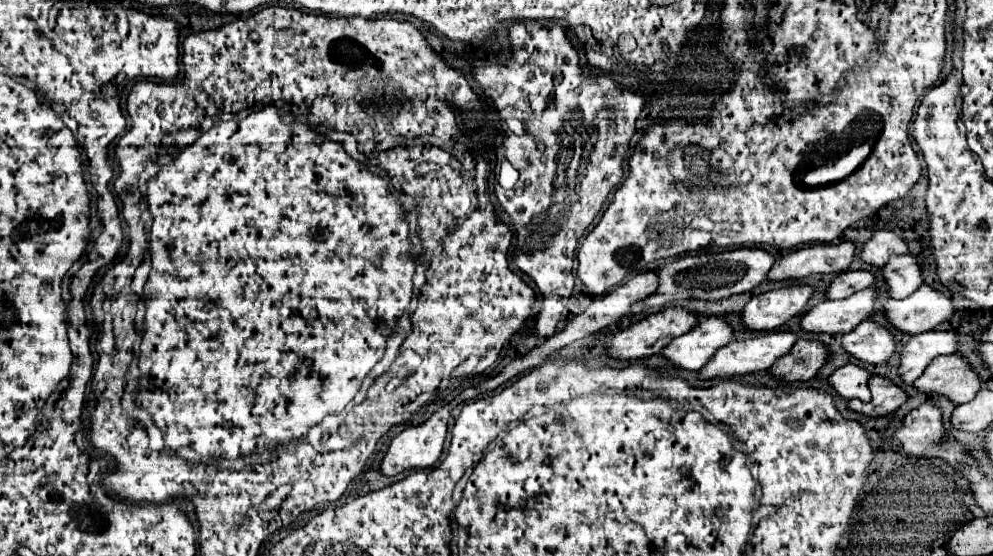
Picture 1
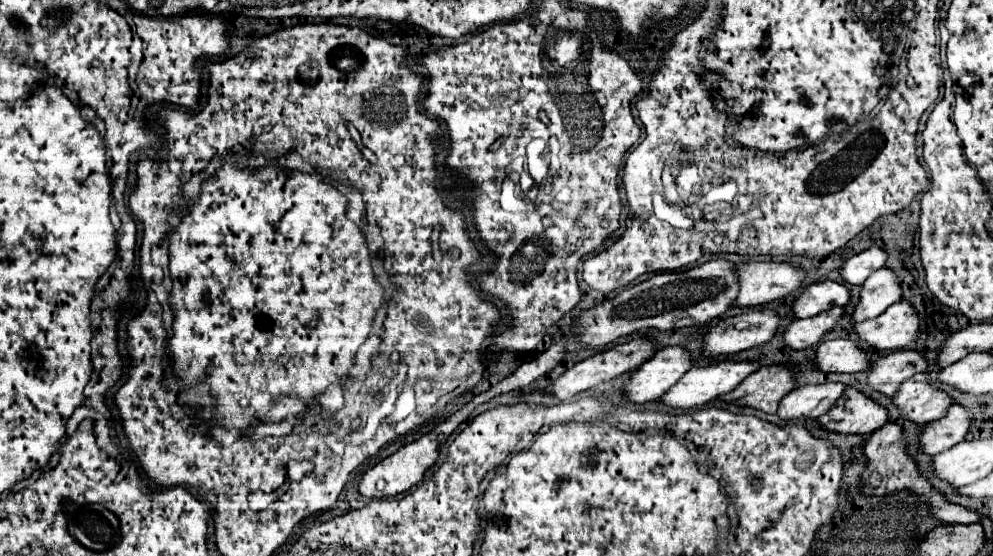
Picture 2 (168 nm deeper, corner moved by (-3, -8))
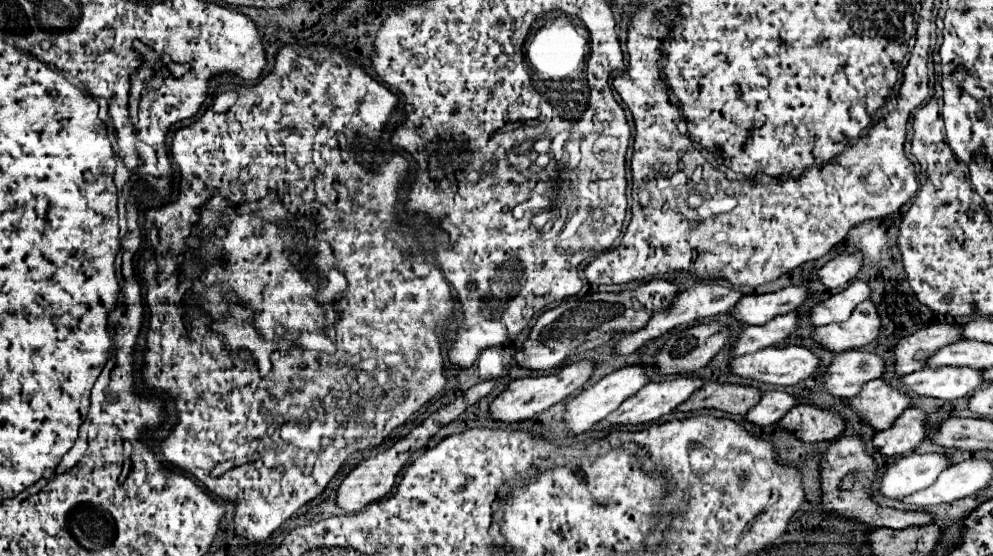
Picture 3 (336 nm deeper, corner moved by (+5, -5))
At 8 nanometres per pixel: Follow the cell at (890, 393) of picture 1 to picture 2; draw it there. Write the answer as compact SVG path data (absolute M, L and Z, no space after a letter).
M848 387L836 409L818 417L818 421L828 431L864 435L884 427L888 423L888 411L874 399L860 393L856 387Z

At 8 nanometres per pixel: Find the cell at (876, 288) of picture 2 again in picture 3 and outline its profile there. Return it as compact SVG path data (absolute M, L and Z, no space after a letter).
M854 280L848 288L838 294L832 294L828 300L814 304L810 308L810 322L812 326L824 326L830 322L844 322L848 320L852 308L864 302L870 296L870 288L862 280Z

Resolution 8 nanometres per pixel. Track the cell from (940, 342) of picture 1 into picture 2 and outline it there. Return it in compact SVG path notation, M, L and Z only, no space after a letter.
M908 349L908 351L894 351L886 357L880 357L870 367L868 383L874 391L896 395L900 385L910 379L916 373L922 373L928 369L928 359L924 351Z

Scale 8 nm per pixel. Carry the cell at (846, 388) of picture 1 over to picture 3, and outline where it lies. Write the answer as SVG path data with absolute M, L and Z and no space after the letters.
M762 392L760 402L744 416L744 420L764 428L776 424L792 406L796 406L796 400L786 392Z

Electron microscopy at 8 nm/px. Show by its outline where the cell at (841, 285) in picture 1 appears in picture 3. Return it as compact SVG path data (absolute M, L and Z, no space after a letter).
M788 286L772 294L746 294L730 310L740 324L766 324L778 314L796 310L810 294L802 286Z

